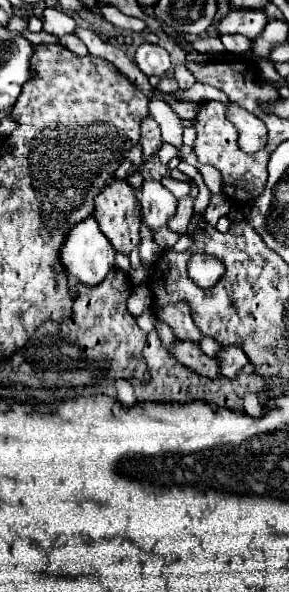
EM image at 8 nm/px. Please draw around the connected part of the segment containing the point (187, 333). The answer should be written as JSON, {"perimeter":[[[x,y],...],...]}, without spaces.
{"perimeter":[[[176,302],[176,304],[168,304],[160,310],[156,310],[158,318],[162,322],[166,322],[174,334],[178,336],[178,340],[190,340],[190,342],[200,342],[204,338],[202,330],[196,326],[194,318],[192,318],[192,308],[186,302]]]}

